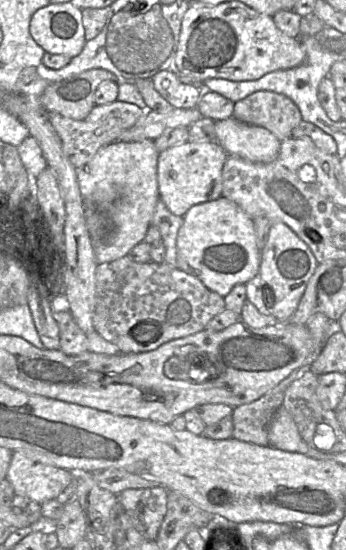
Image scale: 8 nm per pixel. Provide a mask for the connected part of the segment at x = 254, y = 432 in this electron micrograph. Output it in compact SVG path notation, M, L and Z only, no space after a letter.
M307 368L294 370L274 388L259 399L233 408L232 438L253 443L260 446L269 446L268 427L275 413L282 406L287 387L296 380Z

